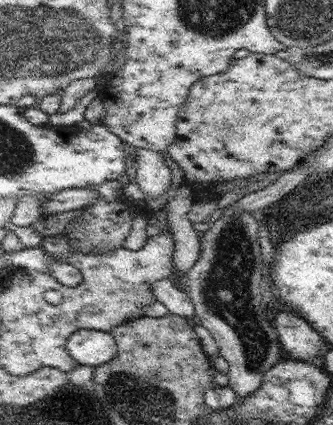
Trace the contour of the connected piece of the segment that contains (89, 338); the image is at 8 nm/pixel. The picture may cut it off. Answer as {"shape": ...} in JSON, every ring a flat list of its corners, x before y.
{"shape":[[82,328,68,340,68,350,80,362,80,366,98,368,112,362,118,356,120,346,112,332]]}

